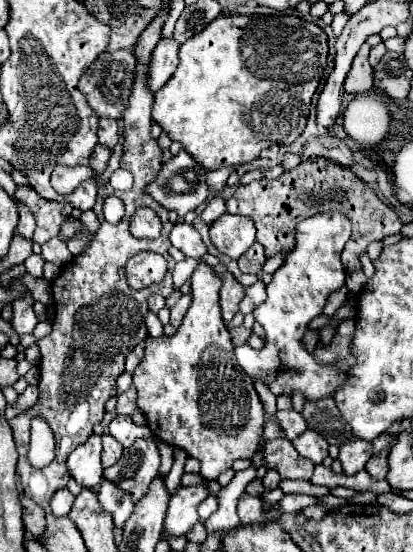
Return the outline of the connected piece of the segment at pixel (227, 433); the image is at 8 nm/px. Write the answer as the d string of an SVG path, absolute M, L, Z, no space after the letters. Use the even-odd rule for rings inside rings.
M204 262L198 264L190 278L192 306L188 308L174 336L146 338L146 356L134 370L134 386L138 388L138 408L146 414L152 434L176 448L182 448L190 458L200 460L200 474L208 480L218 478L238 458L252 458L264 430L264 408L254 390L252 378L236 364L230 332L220 316L220 278Z

